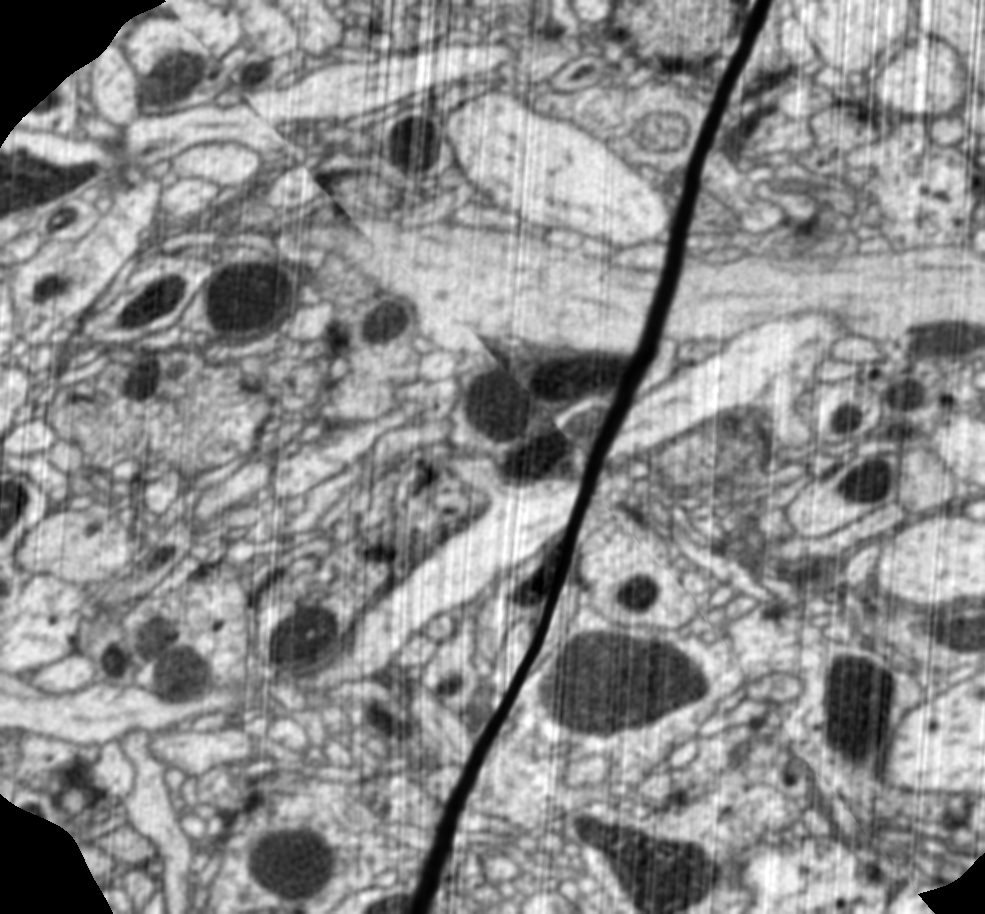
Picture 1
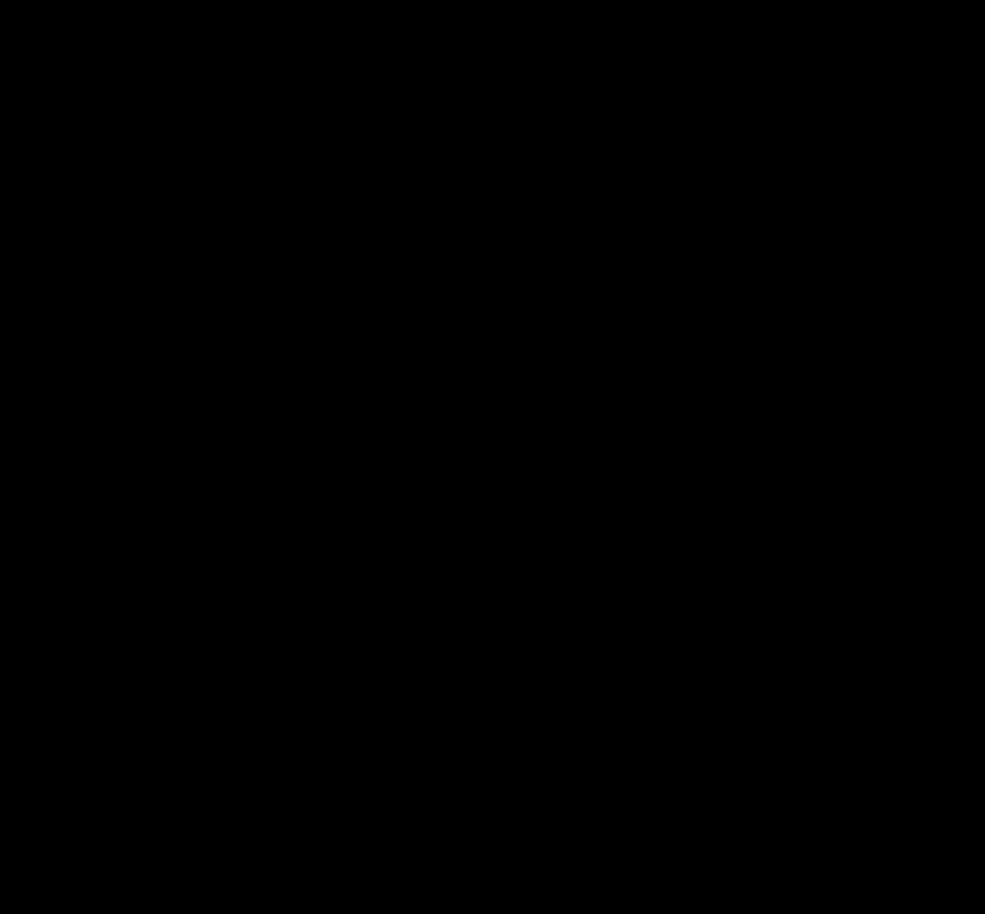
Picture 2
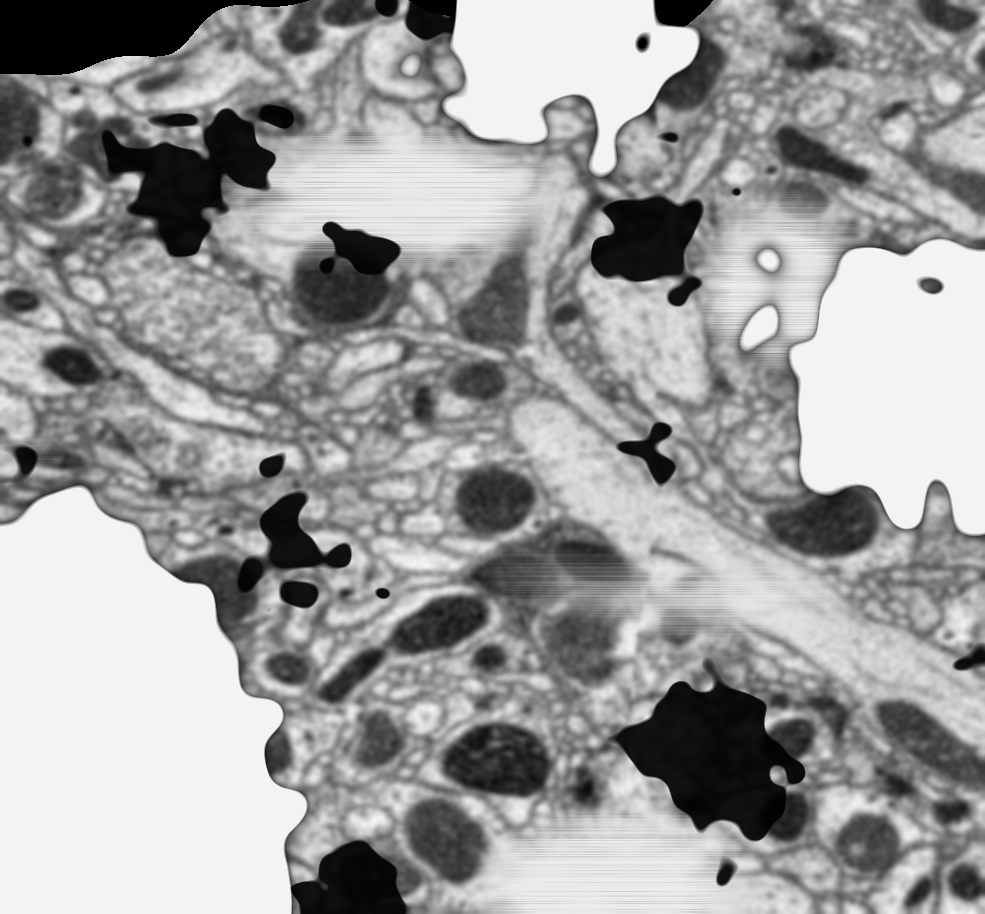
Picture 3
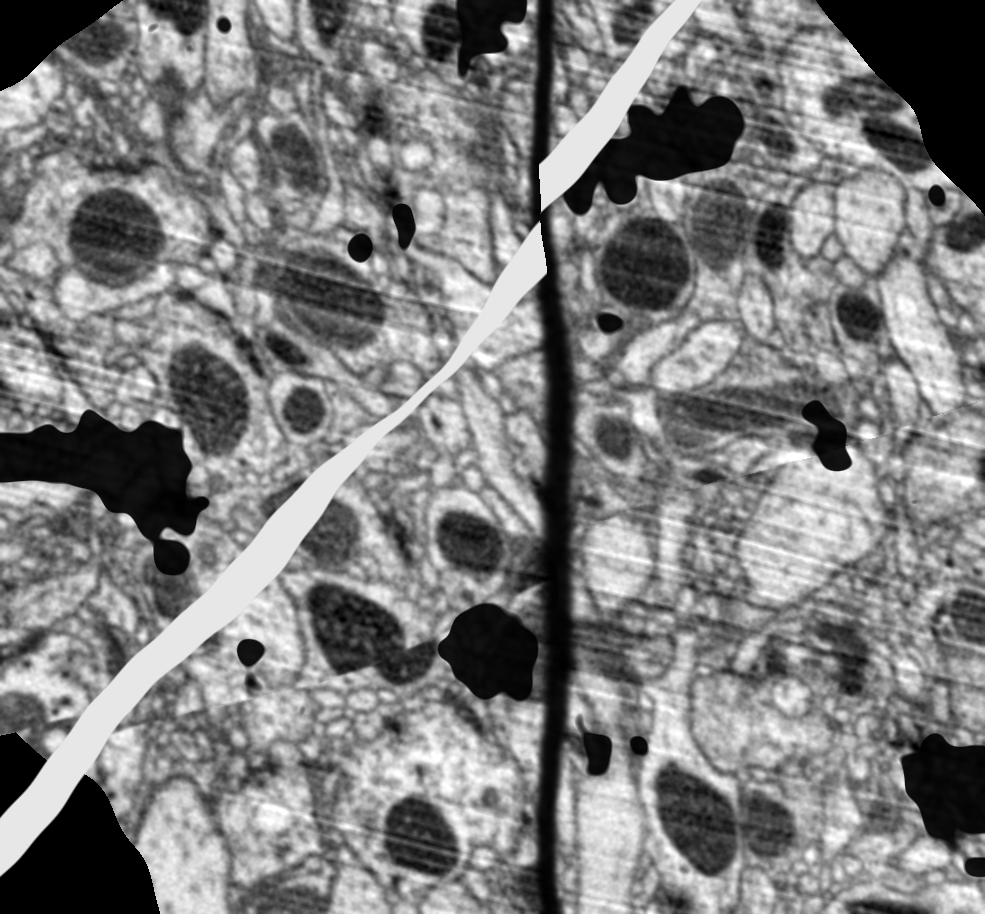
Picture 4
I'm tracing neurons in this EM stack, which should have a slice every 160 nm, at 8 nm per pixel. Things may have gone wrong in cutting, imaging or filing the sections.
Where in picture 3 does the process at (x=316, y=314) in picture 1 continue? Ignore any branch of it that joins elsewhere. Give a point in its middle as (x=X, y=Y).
(x=354, y=360)

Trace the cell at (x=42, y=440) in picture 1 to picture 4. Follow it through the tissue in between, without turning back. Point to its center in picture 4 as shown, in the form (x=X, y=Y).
(x=514, y=34)

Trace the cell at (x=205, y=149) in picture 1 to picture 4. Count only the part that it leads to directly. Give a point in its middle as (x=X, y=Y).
(x=812, y=220)

